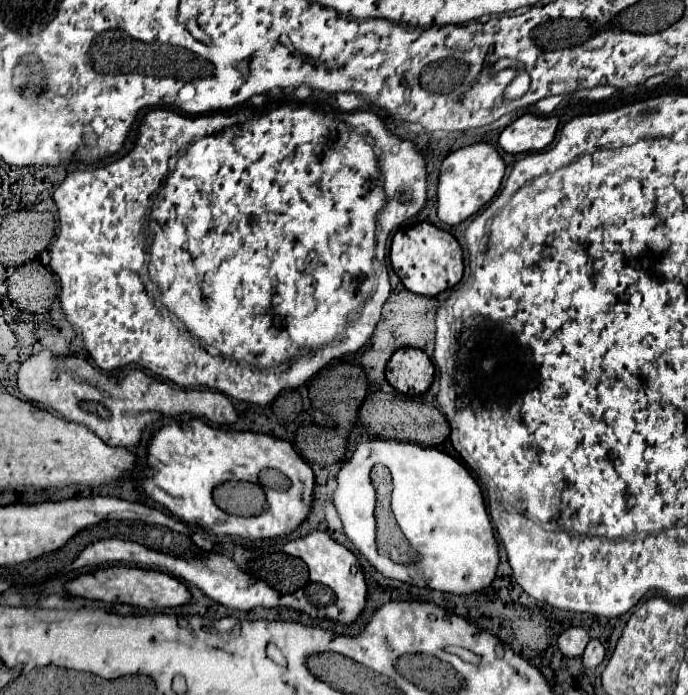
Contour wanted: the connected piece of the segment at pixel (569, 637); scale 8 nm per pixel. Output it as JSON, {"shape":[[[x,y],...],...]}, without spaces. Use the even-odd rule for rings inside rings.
{"shape":[[[571,627],[563,631],[557,639],[557,647],[565,657],[581,657],[587,643],[589,643],[589,635],[581,627]]]}

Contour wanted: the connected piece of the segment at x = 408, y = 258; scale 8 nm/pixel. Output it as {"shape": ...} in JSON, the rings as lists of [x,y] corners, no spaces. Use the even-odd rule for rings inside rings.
{"shape":[[[419,223],[419,225],[413,225],[413,227],[399,229],[393,237],[389,257],[391,257],[393,271],[399,275],[401,283],[417,295],[435,297],[441,291],[457,285],[463,277],[461,245],[457,243],[457,239],[451,233],[439,229],[431,223]]]}

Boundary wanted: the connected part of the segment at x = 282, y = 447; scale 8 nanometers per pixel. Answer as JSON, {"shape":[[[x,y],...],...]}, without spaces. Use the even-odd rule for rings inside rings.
{"shape":[[[177,419],[153,435],[149,443],[149,467],[145,469],[141,485],[153,501],[167,507],[187,525],[197,525],[209,534],[263,541],[289,535],[309,517],[315,475],[289,441],[251,431],[215,429],[199,419]],[[263,469],[277,469],[291,479],[291,487],[287,491],[264,488],[269,503],[265,513],[253,519],[243,519],[227,515],[215,505],[213,489],[217,485],[225,481],[258,483],[259,471]]]}

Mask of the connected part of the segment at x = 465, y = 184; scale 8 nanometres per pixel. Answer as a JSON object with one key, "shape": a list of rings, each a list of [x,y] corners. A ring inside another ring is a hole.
{"shape":[[[475,143],[475,145],[467,145],[457,149],[455,153],[451,153],[443,165],[441,165],[441,175],[439,175],[439,189],[437,189],[437,215],[439,219],[449,225],[455,227],[461,221],[465,221],[467,217],[475,215],[481,207],[485,207],[495,193],[501,187],[505,175],[505,163],[499,157],[497,149],[487,145],[487,143]]]}

